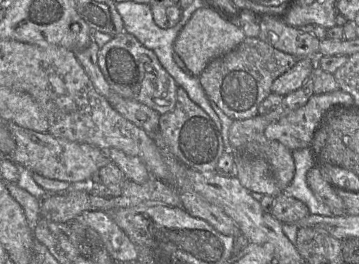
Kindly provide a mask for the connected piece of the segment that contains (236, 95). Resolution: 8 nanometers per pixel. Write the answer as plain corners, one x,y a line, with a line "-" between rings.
245,37
235,49
213,59
199,75
199,80
208,99
228,117
249,119
258,115
259,105
271,93
274,80
294,67
297,60
259,37

